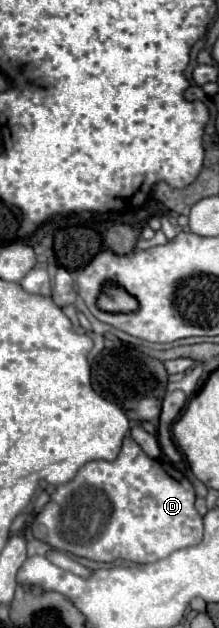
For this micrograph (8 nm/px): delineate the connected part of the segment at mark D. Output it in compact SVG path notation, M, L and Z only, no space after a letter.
M131 436L123 438L121 452L115 460L93 460L87 462L73 480L61 484L51 494L51 500L37 514L31 524L31 534L47 542L53 550L69 552L93 562L157 562L167 558L171 552L187 546L195 546L203 538L203 518L195 510L195 488L193 484L175 470L169 462L149 458Z

